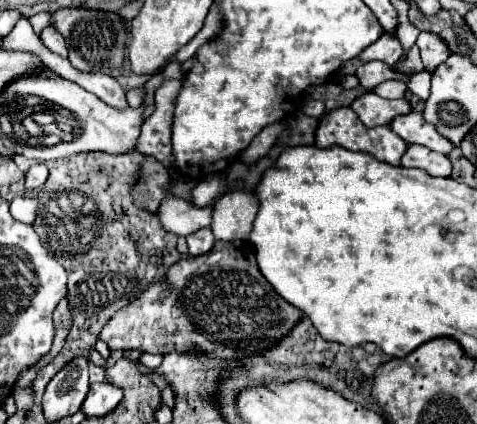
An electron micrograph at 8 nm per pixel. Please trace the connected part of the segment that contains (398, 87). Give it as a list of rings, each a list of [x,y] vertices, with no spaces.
[[[387,80],[375,88],[375,92],[385,98],[403,98],[405,90],[407,90],[407,86],[403,84],[403,80]]]

